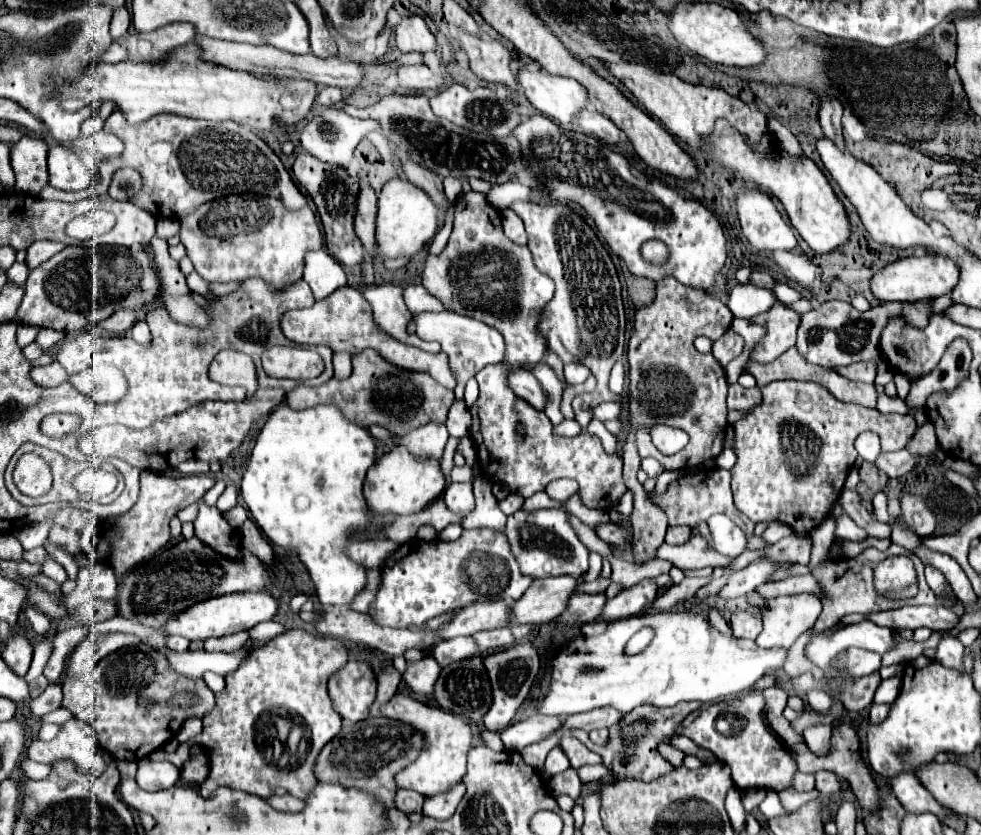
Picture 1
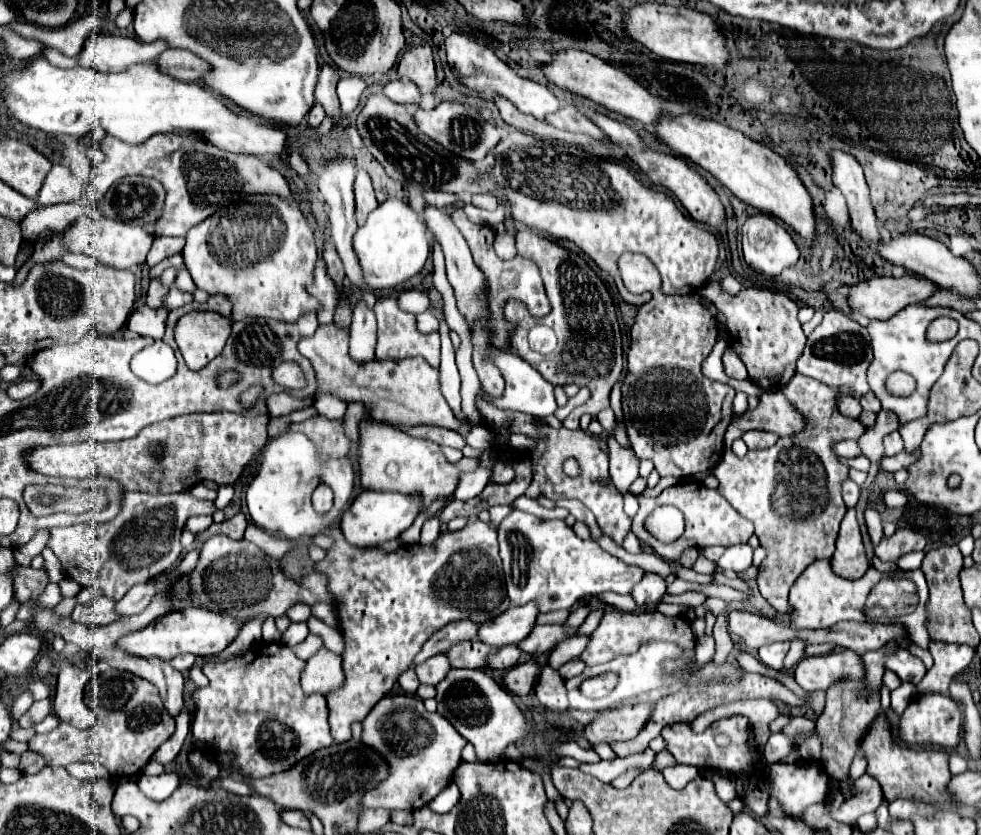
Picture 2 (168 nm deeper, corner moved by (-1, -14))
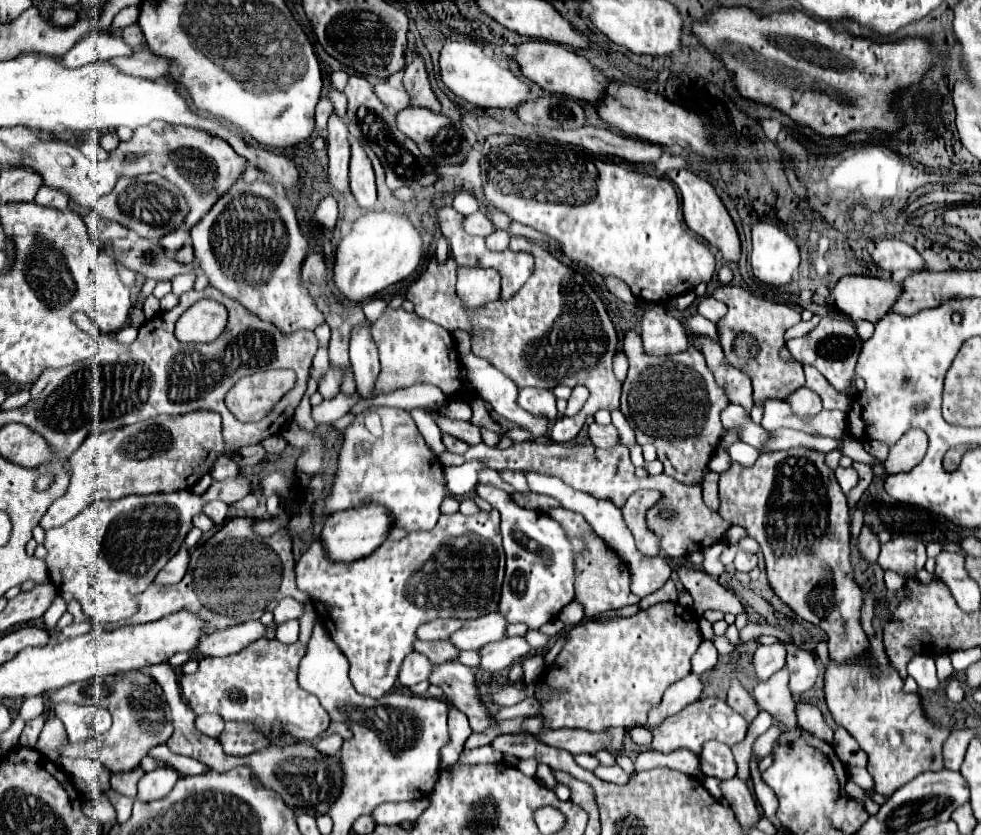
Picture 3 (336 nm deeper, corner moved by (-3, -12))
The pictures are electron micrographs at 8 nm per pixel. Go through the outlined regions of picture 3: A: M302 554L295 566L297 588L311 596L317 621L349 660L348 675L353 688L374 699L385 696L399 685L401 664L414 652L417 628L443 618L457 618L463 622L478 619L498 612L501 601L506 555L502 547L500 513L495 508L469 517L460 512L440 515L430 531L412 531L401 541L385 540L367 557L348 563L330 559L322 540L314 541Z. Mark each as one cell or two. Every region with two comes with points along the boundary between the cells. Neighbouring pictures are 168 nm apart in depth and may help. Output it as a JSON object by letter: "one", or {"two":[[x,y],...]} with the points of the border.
{"A":"one"}

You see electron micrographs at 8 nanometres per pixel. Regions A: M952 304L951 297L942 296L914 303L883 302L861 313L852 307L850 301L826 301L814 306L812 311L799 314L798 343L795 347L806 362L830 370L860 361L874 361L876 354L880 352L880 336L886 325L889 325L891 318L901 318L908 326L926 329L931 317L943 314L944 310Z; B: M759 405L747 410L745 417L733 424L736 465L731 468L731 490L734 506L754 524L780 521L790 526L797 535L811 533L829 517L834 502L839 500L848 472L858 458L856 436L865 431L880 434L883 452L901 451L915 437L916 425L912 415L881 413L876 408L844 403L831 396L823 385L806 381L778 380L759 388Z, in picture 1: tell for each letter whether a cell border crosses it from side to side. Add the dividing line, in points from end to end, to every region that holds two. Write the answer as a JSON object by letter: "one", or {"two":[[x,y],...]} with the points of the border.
{"A":"one","B":"one"}

